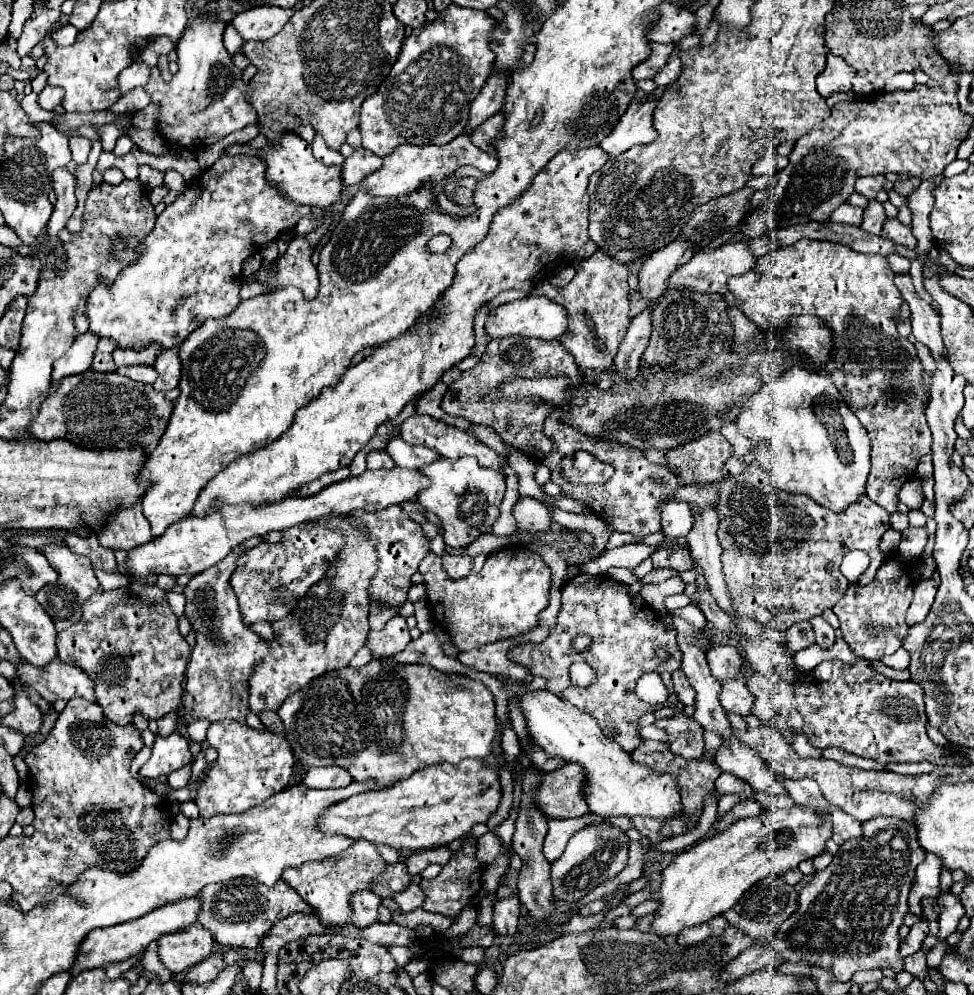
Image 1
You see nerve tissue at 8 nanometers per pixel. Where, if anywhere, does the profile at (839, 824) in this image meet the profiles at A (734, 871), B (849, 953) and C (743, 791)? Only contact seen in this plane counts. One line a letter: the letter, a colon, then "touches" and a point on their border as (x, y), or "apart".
A: touches (831, 825)
B: touches (855, 836)
C: apart

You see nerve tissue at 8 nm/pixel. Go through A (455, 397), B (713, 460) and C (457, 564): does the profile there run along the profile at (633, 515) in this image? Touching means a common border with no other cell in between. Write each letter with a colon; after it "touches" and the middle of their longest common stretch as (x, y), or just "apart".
A: touches (544, 423)
B: touches (674, 475)
C: apart

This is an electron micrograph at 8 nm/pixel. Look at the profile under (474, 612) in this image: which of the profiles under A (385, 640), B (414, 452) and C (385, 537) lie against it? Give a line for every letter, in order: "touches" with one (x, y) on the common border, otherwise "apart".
A: apart
B: apart
C: touches (421, 560)

